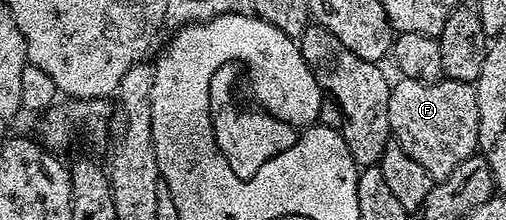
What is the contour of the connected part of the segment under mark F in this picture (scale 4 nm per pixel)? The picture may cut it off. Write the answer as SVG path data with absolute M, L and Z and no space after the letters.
M398 77L389 87L389 133L392 141L416 160L434 180L451 176L455 168L478 153L479 104L472 82L445 78L439 82L420 82Z

